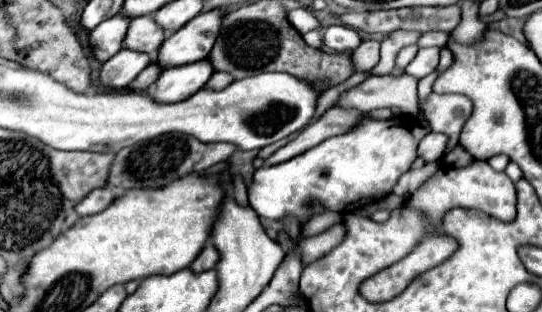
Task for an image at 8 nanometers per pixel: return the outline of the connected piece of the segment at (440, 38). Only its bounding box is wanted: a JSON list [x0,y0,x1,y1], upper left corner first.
[417,32,449,48]

